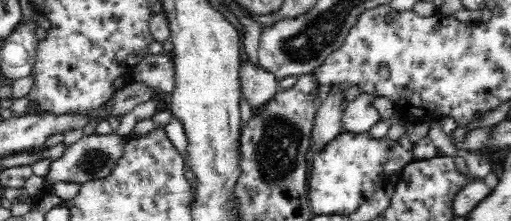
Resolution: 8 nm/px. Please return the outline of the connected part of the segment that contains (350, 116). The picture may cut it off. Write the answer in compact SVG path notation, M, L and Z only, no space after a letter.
M360 93L355 100L345 104L341 116L342 128L345 133L363 136L369 133L376 122L382 120L373 101L372 96Z

